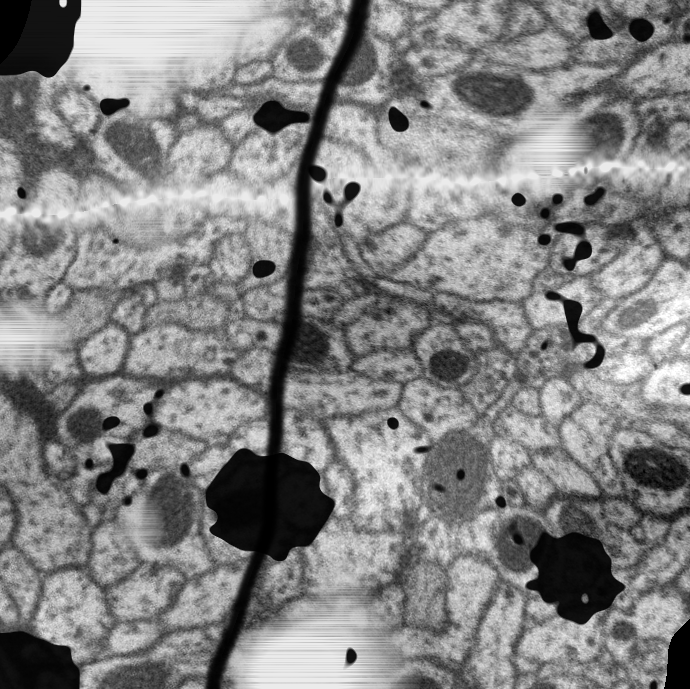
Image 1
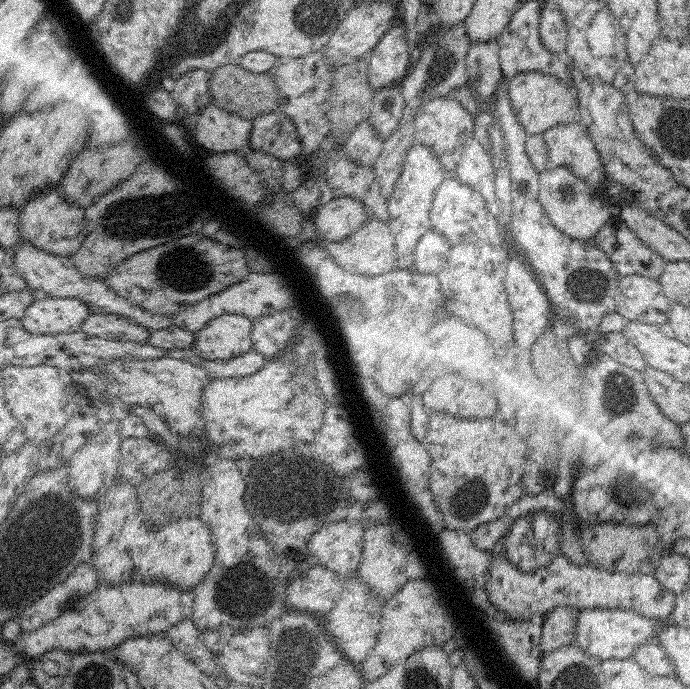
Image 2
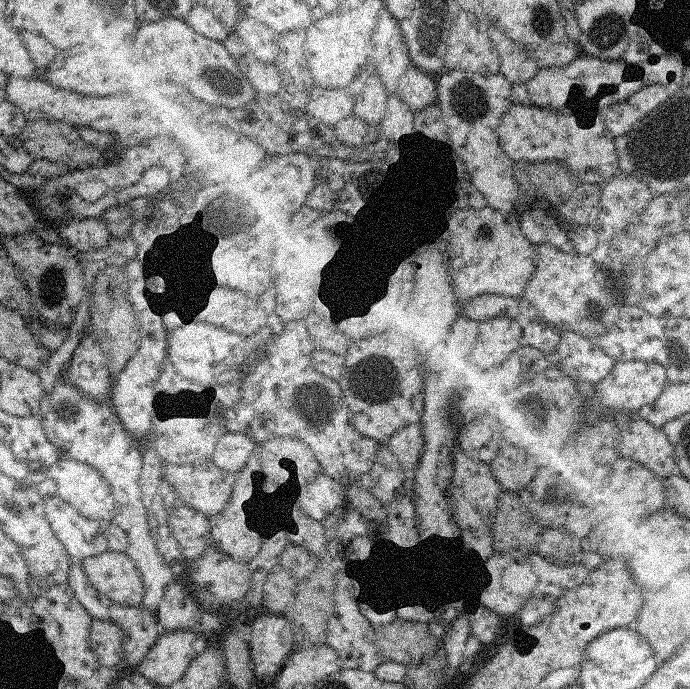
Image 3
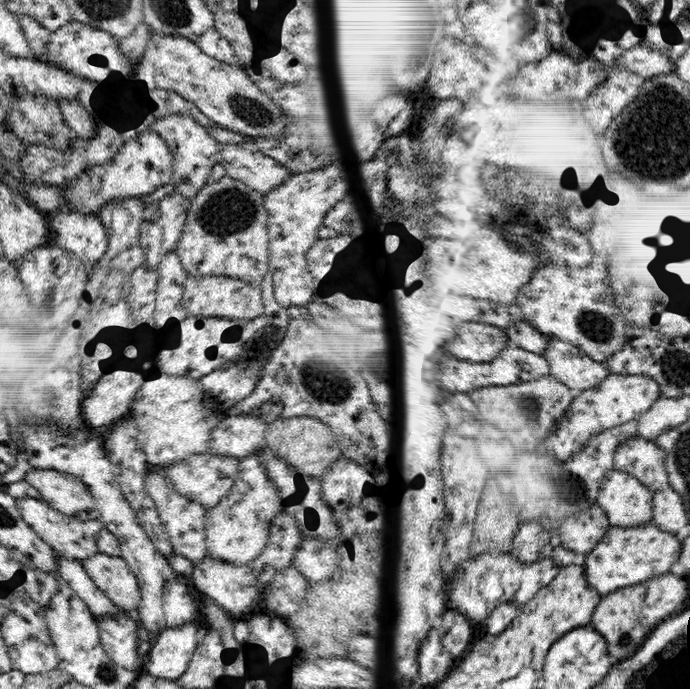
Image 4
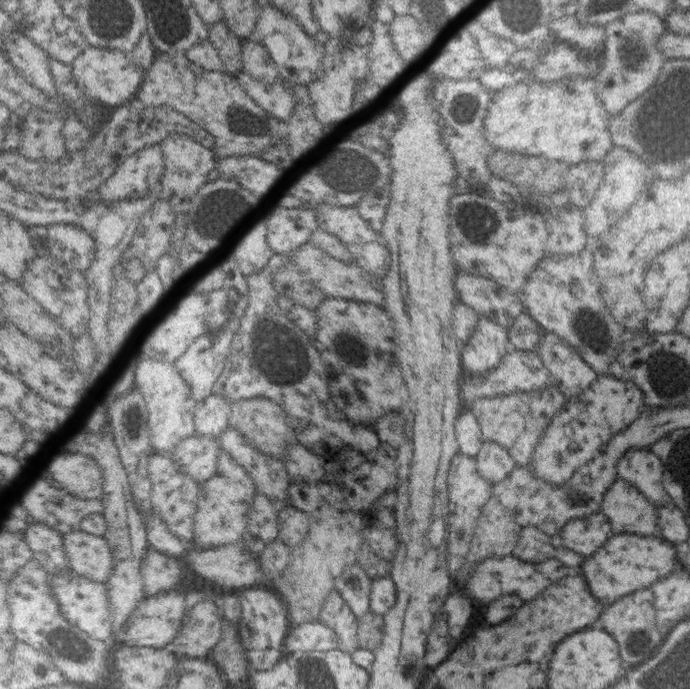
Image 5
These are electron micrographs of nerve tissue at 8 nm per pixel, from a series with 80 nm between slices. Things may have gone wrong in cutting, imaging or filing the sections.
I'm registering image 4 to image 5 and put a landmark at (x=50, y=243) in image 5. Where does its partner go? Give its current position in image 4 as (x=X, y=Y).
(x=57, y=233)

